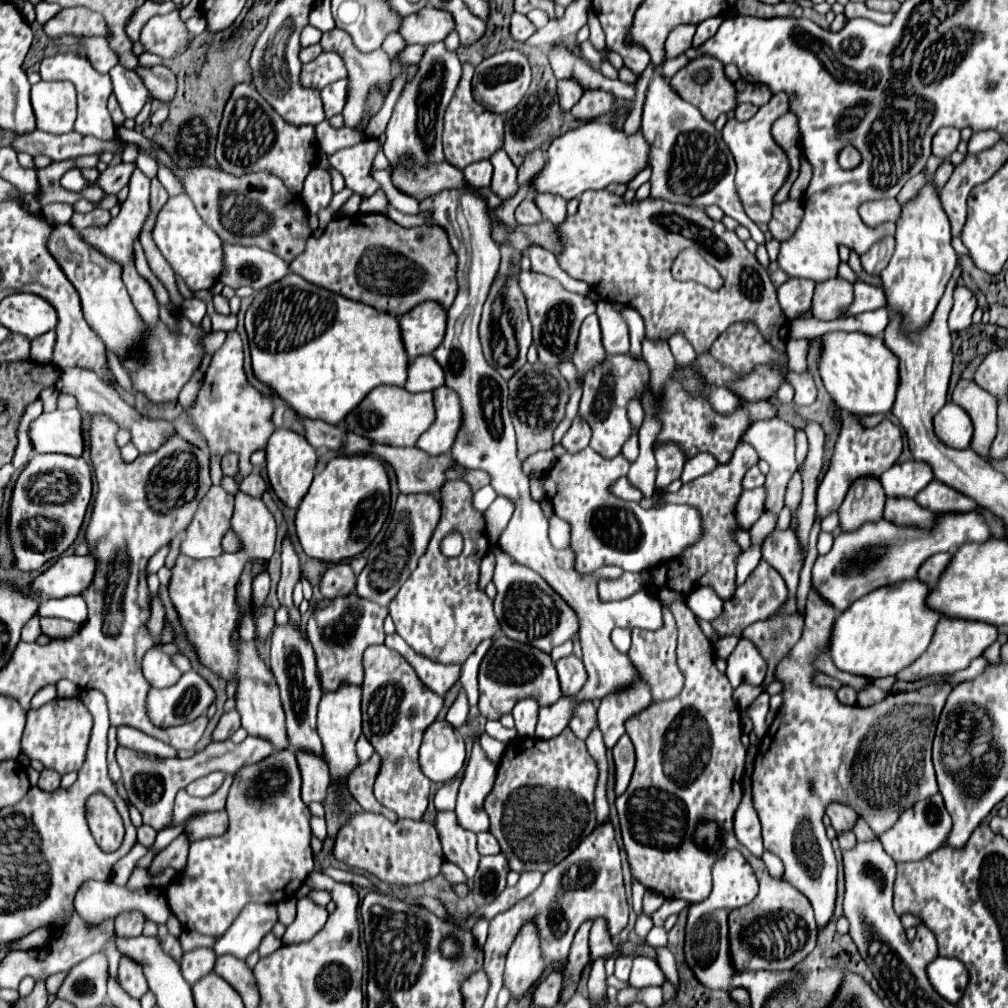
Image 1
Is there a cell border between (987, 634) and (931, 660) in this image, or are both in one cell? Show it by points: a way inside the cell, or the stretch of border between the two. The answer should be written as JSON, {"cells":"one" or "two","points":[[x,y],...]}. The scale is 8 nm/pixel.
{"cells":"one","points":[[960,659]]}

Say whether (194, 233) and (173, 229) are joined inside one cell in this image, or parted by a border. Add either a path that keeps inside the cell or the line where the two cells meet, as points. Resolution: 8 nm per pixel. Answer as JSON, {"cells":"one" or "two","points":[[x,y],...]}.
{"cells":"one","points":[[173,230]]}

